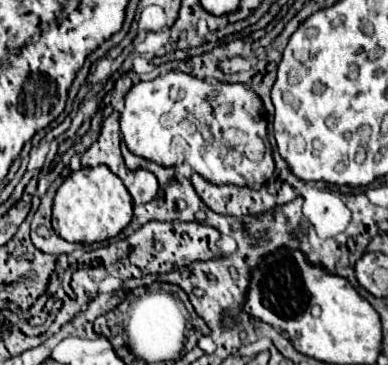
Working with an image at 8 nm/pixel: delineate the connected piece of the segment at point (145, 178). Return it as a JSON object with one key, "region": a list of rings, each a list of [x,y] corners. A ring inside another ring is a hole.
{"region":[[[135,169],[133,175],[135,175],[135,181],[129,187],[129,193],[131,193],[133,201],[137,205],[139,203],[149,203],[157,195],[157,189],[159,189],[157,187],[157,177],[147,169]]]}

